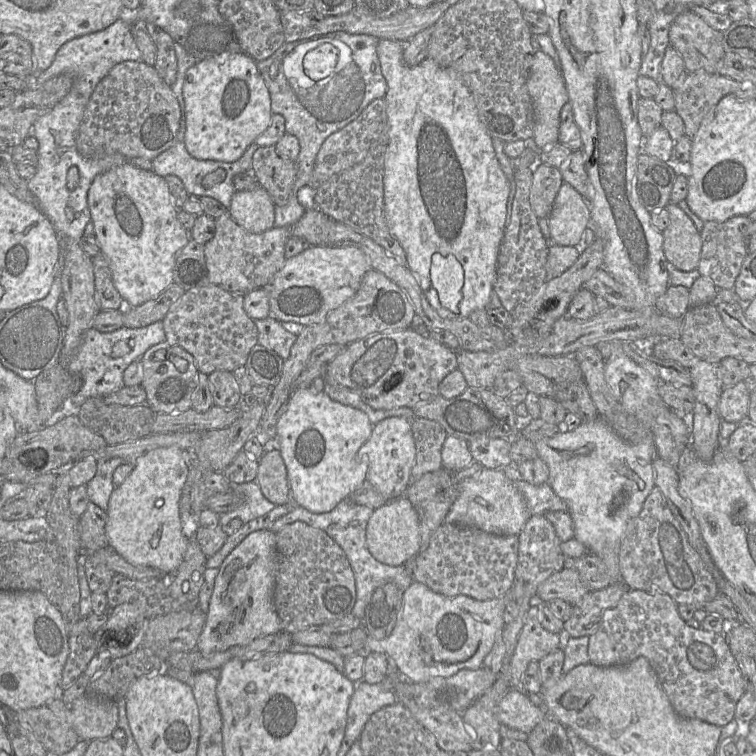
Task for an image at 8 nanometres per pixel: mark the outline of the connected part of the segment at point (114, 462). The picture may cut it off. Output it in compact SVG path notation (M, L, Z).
M118 457L99 460L94 478L86 485L90 502L106 512L110 497L115 489L113 484L114 471L123 463L123 459Z

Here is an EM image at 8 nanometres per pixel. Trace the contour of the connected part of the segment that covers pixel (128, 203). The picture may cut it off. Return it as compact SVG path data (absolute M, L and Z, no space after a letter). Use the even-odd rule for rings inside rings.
M131 164L98 174L87 202L95 237L109 262L113 283L131 307L157 298L173 281L175 258L189 242L189 232L177 218L177 208L164 177Z

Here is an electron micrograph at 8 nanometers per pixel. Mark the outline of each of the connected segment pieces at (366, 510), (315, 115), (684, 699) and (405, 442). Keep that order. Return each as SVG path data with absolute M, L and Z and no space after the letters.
M350 498L341 501L333 510L326 513L313 513L305 508L294 506L287 514L277 519L269 528L274 533L284 526L302 521L326 532L344 551L353 570L356 584L356 602L350 614L363 619L365 609L373 592L380 586L393 582L403 592L414 581L411 572L405 565L389 566L377 561L370 553L366 543L366 528L375 509L354 503Z
M337 31L300 41L301 44L288 51L283 44L269 58L256 62L270 93L272 113L285 118L285 132L297 137L300 144L293 190L285 205L275 204L274 227L292 225L304 214L298 191L308 185L323 142L356 119L373 100L385 97L387 92L377 54L379 38Z
M628 589L618 604L605 612L598 629L589 636L588 655L589 663L601 667L624 665L645 657L677 714L719 727L734 719L737 702L746 691L745 681L725 635L688 626L679 615L676 602L660 591Z
M388 417L375 424L365 445L365 457L368 464L367 480L387 502L404 496L412 483L411 471L416 459L412 420Z

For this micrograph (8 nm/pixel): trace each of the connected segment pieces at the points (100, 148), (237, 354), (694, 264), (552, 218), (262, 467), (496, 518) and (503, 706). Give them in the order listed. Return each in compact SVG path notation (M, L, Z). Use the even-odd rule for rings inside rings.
M124 61L95 87L83 114L76 148L87 159L120 153L152 161L175 143L180 120L179 102L156 69L143 61Z
M214 284L195 287L174 303L162 320L166 341L190 353L199 373L234 370L245 366L251 349L258 344L258 329L245 312L245 294L235 294Z
M670 202L666 209L670 224L662 232L663 250L666 259L682 271L692 271L698 267L702 239L689 216L675 203Z
M569 183L561 185L548 216L550 241L562 246L577 246L587 227L590 227L590 206L583 196Z
M277 435L273 440L268 440L268 446L262 457L258 460L256 481L263 495L275 505L291 503L291 492L287 476L287 469L280 451L277 449Z
M484 467L458 483L458 495L445 517L445 523L476 527L496 535L519 535L530 518L525 500L503 469Z
M509 689L496 706L495 717L501 725L528 734L547 713L543 707L533 704L522 689Z

